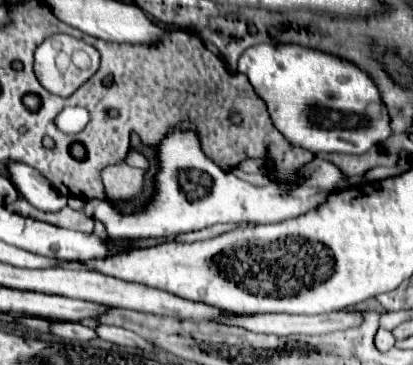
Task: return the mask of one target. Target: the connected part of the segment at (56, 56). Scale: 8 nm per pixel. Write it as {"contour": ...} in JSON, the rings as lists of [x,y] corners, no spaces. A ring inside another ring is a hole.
{"contour":[[[55,34],[47,38],[35,52],[35,76],[45,90],[57,96],[71,96],[81,84],[85,84],[99,68],[99,52],[73,36]]]}

